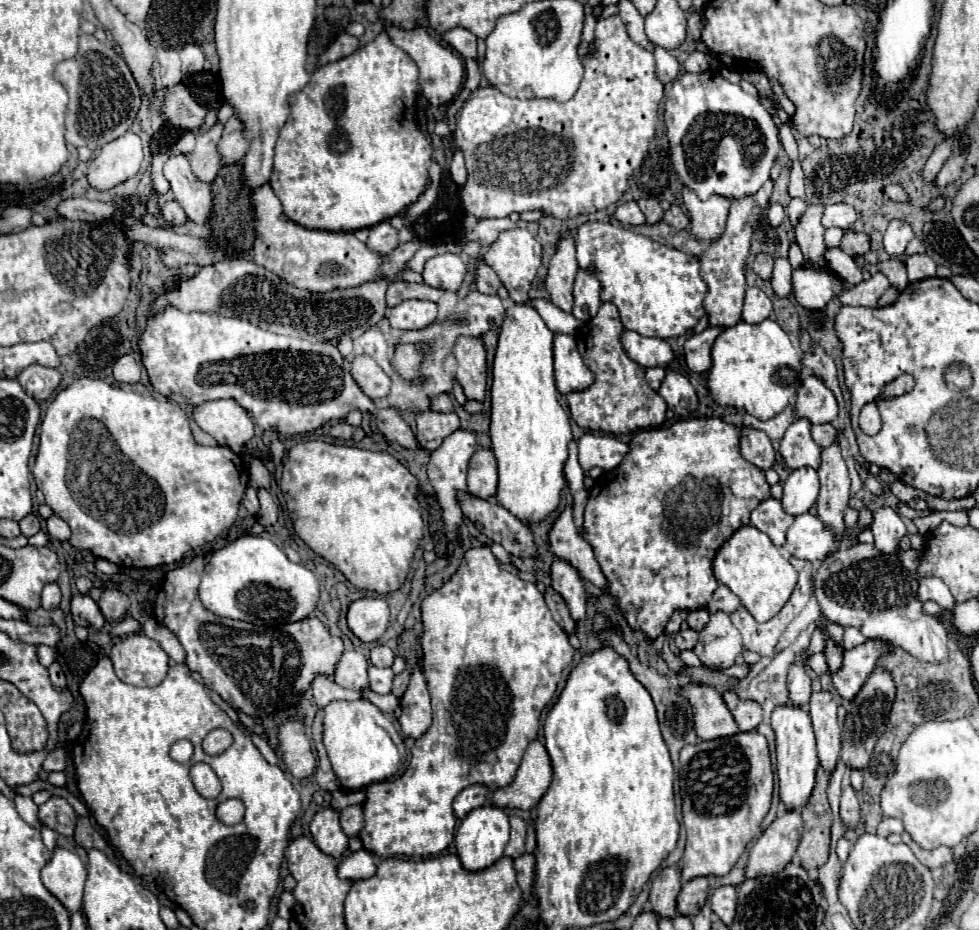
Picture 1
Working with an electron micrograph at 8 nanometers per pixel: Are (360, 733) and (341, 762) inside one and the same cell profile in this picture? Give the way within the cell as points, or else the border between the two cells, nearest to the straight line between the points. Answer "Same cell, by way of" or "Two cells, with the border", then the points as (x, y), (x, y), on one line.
Same cell, by way of (353, 753)

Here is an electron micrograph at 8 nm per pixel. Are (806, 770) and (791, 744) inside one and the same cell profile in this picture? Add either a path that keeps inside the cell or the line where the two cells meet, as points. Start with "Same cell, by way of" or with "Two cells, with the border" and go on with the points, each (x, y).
Same cell, by way of (799, 768)

